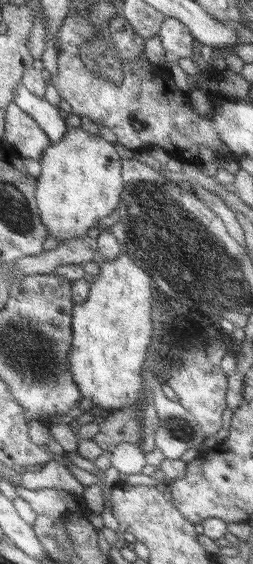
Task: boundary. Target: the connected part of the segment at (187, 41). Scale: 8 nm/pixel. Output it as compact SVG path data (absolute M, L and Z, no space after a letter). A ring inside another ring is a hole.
M165 16L158 35L169 58L193 57L195 38L177 18Z

